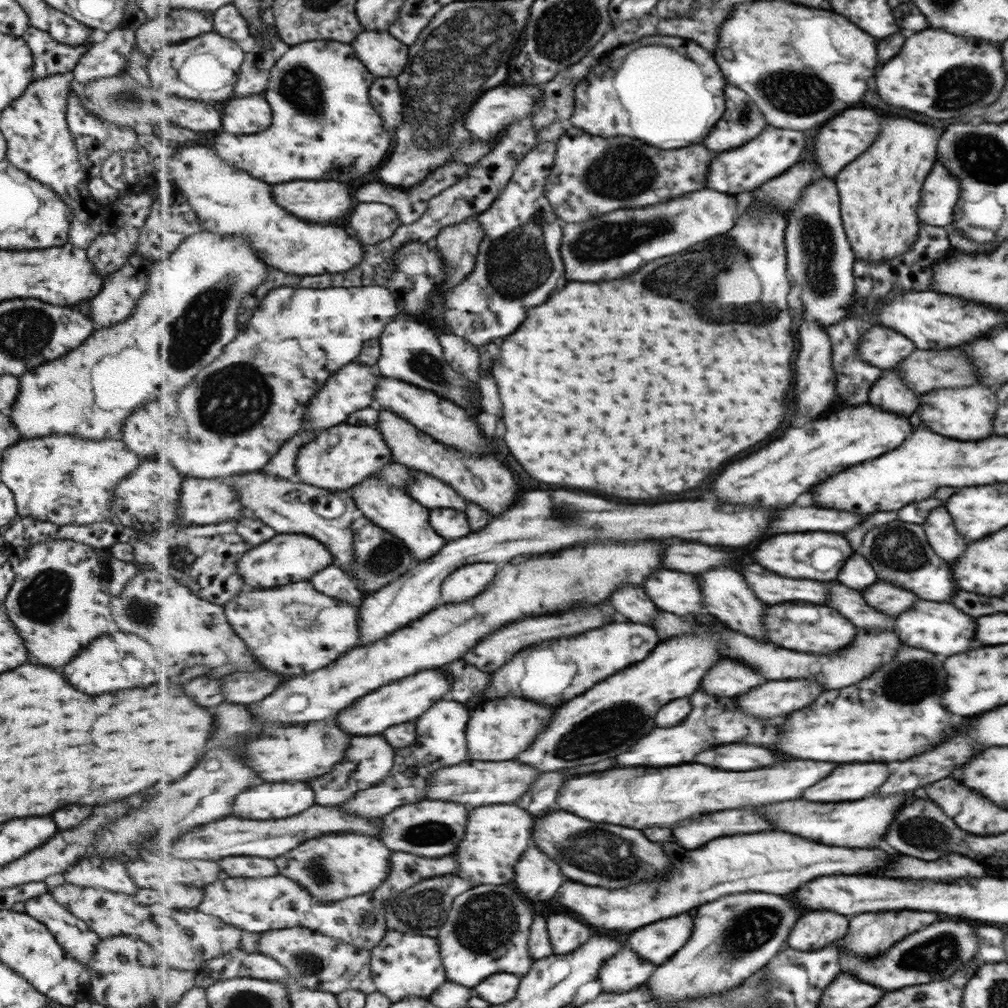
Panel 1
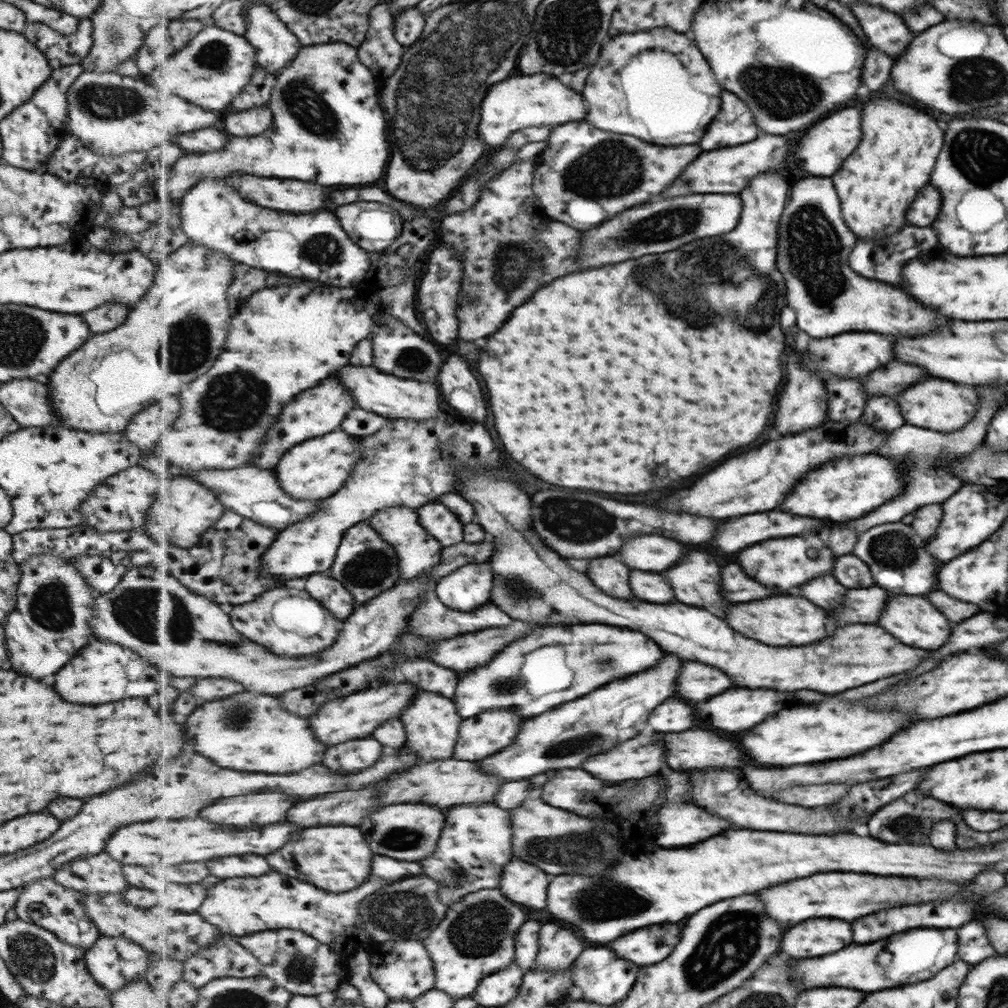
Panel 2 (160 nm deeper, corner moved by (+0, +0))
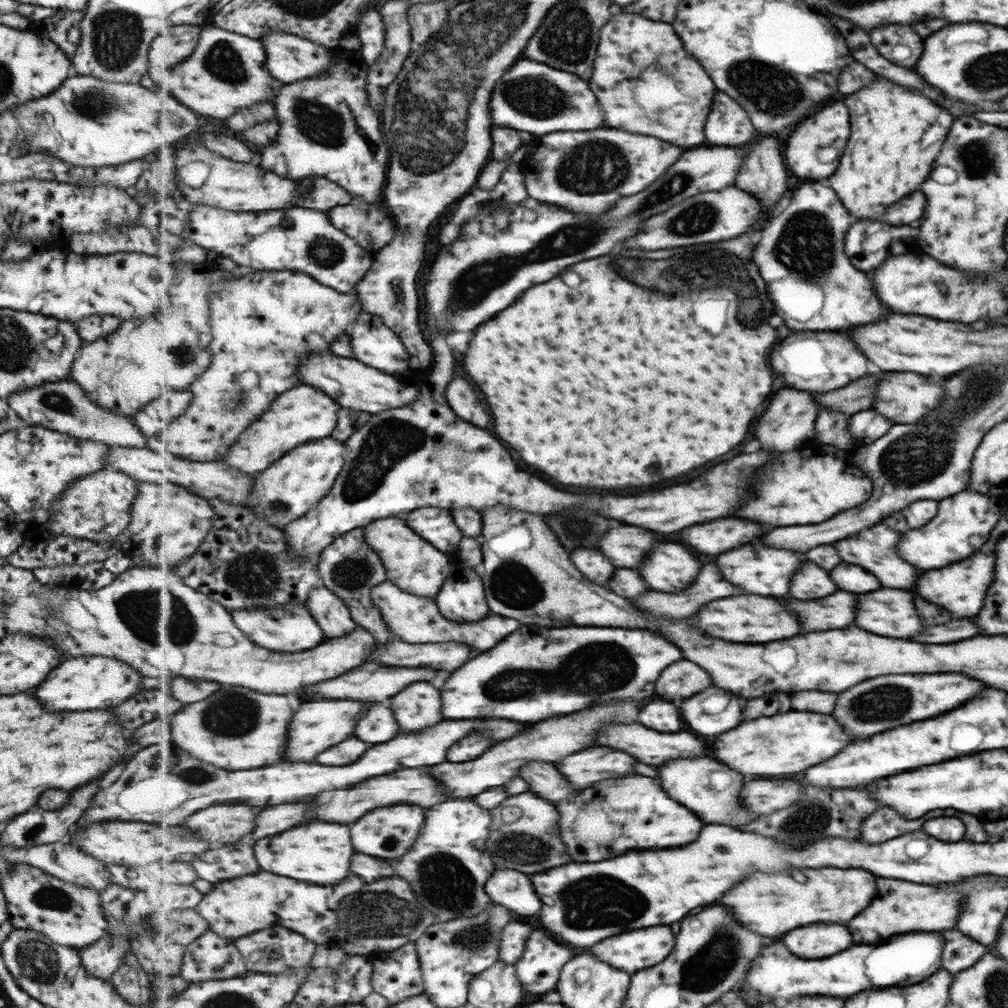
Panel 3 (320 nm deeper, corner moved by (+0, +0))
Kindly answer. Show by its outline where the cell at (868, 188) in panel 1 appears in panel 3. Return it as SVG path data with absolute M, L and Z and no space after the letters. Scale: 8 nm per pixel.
M875 80L863 88L859 88L859 92L853 92L845 98L847 106L851 106L851 146L847 146L847 150L843 150L841 158L839 158L839 170L835 170L835 174L831 174L831 178L827 177L824 182L830 182L831 190L834 190L840 199L843 207L855 218L861 220L873 220L879 214L883 214L883 210L897 202L899 198L907 196L909 192L915 192L919 188L919 184L925 180L925 176L931 172L931 164L935 160L935 156L923 156L919 154L919 136L923 134L923 130L927 130L935 120L939 118L939 106L935 106L933 100L929 100L927 96L905 88L905 86L897 86L897 84L889 84L885 80Z

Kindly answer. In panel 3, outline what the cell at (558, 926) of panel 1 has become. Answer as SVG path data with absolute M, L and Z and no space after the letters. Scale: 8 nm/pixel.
M545 930L534 931L527 942L527 948L525 948L524 955L516 962L514 966L518 968L519 981L523 983L524 989L527 992L533 992L529 994L531 998L538 998L549 990L557 990L557 986L562 974L563 968L568 964L570 960L573 960L575 952L559 942L555 942L556 939L552 934L549 934Z

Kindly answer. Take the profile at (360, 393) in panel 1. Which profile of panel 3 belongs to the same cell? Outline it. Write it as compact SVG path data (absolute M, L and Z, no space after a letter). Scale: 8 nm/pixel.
M302 384L283 394L283 398L279 398L279 402L275 402L275 406L271 406L271 410L267 410L267 414L263 414L263 418L259 418L259 422L255 422L255 426L251 426L247 434L243 434L243 442L237 442L239 446L235 446L235 450L231 450L229 456L223 460L231 468L247 474L263 472L289 450L305 442L332 436L338 426L338 414L342 409L331 395L314 386Z

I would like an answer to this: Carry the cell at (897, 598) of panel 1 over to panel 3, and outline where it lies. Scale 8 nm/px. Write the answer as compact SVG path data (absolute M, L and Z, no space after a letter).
M835 592L831 594L831 598L819 598L811 602L791 598L791 610L799 614L803 622L803 632L835 630L853 622L855 594Z

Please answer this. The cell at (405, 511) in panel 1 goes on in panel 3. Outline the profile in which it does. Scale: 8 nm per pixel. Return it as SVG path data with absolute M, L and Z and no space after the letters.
M385 518L363 529L366 531L366 541L378 551L383 560L389 581L409 594L436 598L455 569L453 556L435 550L435 546L407 526L405 518Z

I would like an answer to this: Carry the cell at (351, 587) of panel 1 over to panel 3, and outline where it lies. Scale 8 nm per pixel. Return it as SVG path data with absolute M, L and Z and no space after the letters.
M322 585L312 590L307 606L325 630L326 638L345 637L358 626L351 616L350 607L330 587Z

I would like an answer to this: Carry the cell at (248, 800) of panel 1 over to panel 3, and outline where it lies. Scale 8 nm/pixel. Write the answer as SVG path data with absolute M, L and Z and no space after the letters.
M211 806L189 816L181 825L191 826L191 830L207 838L211 844L239 842L257 826L255 808L251 806Z

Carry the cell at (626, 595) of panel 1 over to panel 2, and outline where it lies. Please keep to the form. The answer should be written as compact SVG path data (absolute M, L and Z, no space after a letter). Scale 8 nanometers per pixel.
M595 558L591 560L591 570L587 574L605 594L627 600L627 598L633 598L629 572L631 570L623 566L617 558Z

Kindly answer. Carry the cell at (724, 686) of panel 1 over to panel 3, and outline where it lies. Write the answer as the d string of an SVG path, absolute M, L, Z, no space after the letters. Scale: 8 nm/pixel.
M681 660L675 662L675 666L667 668L667 674L659 678L659 690L655 692L659 696L665 696L667 700L677 700L677 698L689 698L711 684L713 680L707 670L703 670L699 664L691 660Z

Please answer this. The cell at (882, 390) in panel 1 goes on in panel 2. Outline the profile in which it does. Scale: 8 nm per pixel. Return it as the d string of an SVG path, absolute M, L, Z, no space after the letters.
M883 396L867 400L861 420L871 422L871 427L877 427L879 431L887 434L906 424L899 414L897 402L891 398L883 398Z

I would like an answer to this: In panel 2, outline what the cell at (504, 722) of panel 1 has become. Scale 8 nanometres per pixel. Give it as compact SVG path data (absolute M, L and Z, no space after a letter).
M495 709L463 722L455 758L485 760L517 740L521 718L510 709Z

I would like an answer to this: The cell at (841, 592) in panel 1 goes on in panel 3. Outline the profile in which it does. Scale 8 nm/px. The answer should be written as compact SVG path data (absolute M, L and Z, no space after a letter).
M805 562L803 570L795 576L795 582L791 584L791 594L801 598L801 600L811 600L811 598L823 598L831 592L835 592L835 584L829 580L827 572L819 568L813 562Z

